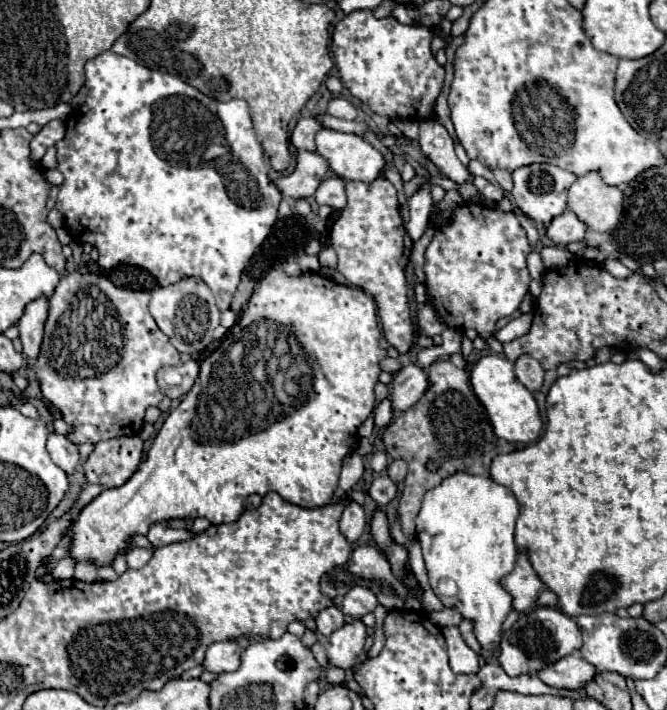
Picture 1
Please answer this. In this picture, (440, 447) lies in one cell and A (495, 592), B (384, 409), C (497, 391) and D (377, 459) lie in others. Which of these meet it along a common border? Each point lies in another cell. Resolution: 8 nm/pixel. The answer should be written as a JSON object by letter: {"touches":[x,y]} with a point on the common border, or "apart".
{"A":{"touches":[424,495]},"B":{"touches":[389,422]},"C":{"touches":[482,405]},"D":{"touches":[386,453]}}

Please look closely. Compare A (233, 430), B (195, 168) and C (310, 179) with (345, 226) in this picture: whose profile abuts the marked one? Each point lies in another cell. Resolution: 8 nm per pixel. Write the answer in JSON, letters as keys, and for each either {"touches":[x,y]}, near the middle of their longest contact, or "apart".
{"A":{"touches":[374,302]},"B":"apart","C":"apart"}

